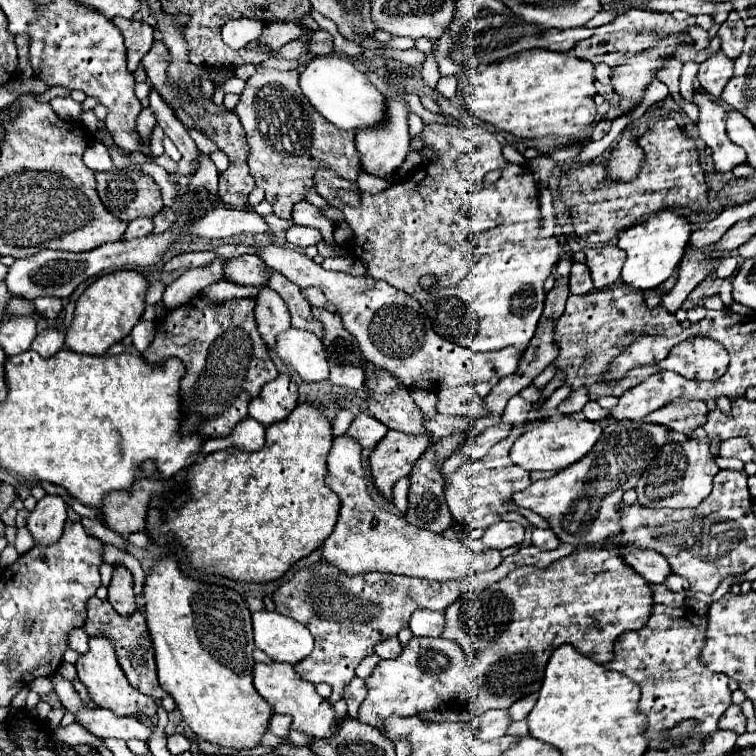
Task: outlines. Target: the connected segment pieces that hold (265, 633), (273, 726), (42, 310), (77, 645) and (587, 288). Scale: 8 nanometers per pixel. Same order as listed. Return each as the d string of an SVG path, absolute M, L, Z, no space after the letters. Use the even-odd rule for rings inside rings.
M269 610L253 614L253 640L271 660L293 666L313 650L313 636L303 624Z
M275 714L271 718L271 724L269 724L269 730L279 736L279 738L287 738L289 736L289 728L291 728L291 716L279 716Z
M53 296L35 298L35 300L33 300L33 304L35 304L35 310L37 310L41 316L49 318L49 320L57 318L57 316L59 316L59 312L63 310L63 300L53 298Z
M75 628L75 630L69 632L67 644L69 644L71 650L75 650L75 652L79 652L79 654L85 654L85 652L89 650L89 648L87 648L87 642L89 642L89 636L85 634L83 628Z
M573 264L571 276L569 276L569 290L571 294L587 294L593 290L593 280L589 274L589 268L585 264Z

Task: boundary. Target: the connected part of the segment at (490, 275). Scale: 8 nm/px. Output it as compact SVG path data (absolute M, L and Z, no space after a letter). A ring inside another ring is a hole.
M427 124L423 130L423 140L425 146L437 152L437 158L425 162L413 178L399 182L377 196L363 192L363 204L357 208L347 206L337 194L339 190L357 190L357 184L341 180L333 170L317 172L315 190L331 206L345 214L345 222L355 234L355 238L347 244L351 256L365 264L371 278L381 278L413 296L429 314L433 330L439 336L477 352L513 346L523 354L543 312L543 282L549 278L553 266L565 253L573 251L570 246L562 247L555 238L537 240L539 190L535 178L525 166L509 164L503 158L499 140L493 132L451 124ZM495 168L503 168L503 176L495 184L485 184L485 174ZM425 274L431 274L439 280L429 290L419 286L419 278Z

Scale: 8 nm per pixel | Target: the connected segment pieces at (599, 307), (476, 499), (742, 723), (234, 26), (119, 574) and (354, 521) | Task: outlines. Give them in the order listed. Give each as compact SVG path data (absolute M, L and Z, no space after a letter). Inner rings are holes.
M607 288L603 292L587 294L587 296L569 296L565 314L557 322L555 330L555 340L559 346L559 356L557 356L557 366L559 370L567 372L567 384L573 386L573 390L587 388L591 400L597 400L599 396L619 396L625 390L631 388L631 376L627 374L619 384L599 384L599 372L611 364L619 352L635 336L649 336L649 334L659 334L659 336L677 336L681 334L681 324L675 320L673 314L669 314L665 308L657 306L649 310L643 302L643 292L627 292L623 288Z
M520 423L511 430L511 434L501 440L499 444L495 444L489 454L481 460L481 462L465 462L463 466L459 466L449 478L447 478L447 488L445 488L445 498L447 498L447 506L453 514L453 520L461 526L465 526L467 530L485 530L489 528L491 524L499 522L499 516L495 514L497 510L505 512L505 510L517 510L519 514L523 514L531 526L539 526L539 528L549 528L547 522L543 522L537 514L529 512L529 510L521 510L521 508L515 508L515 506L509 506L511 504L511 496L519 490L523 490L525 486L525 480L527 484L531 482L529 480L529 472L525 472L523 468L511 464L509 460L509 450L511 450L511 444L519 438L522 434L529 431L529 423Z
M731 704L727 708L727 712L719 718L719 728L721 730L731 730L731 732L737 732L737 734L743 734L745 732L745 726L747 726L747 718L743 716L741 708Z
M247 18L229 20L223 28L223 40L231 48L243 48L249 42L259 40L261 30L263 30L263 24L259 20L247 20Z
M125 566L113 568L107 600L121 616L131 616L137 610L137 600L133 594L133 576Z
M347 434L333 438L325 484L337 492L341 510L335 530L323 544L323 562L337 566L349 576L377 570L427 580L459 580L469 574L473 552L465 544L411 526L405 518L379 508L371 500L361 468L361 448Z

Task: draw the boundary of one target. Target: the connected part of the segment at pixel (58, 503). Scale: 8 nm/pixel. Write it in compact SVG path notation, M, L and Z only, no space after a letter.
M47 494L37 502L35 510L29 514L27 528L37 544L53 544L59 540L65 520L67 512L63 498Z

